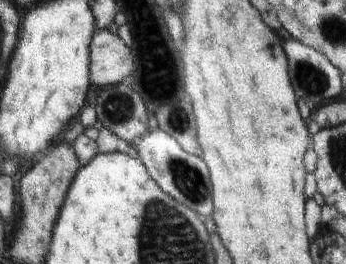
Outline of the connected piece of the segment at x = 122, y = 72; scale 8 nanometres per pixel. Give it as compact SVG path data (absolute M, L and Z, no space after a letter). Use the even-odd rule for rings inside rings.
M111 29L97 30L92 43L92 84L102 89L116 86L133 71L129 47Z

